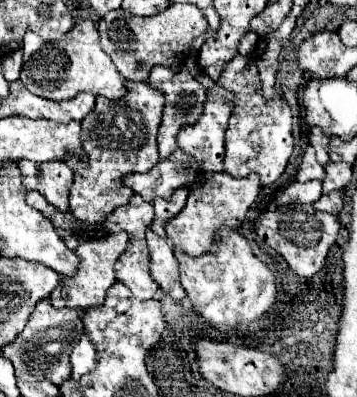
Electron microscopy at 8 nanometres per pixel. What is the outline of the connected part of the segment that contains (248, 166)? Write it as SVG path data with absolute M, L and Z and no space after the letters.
M237 55L225 67L225 73L217 81L221 87L233 89L235 109L225 131L225 173L233 177L247 177L249 173L261 175L263 185L275 183L287 167L293 153L293 129L291 129L291 109L277 97L277 101L265 105L261 101L261 81L257 65L251 57Z

